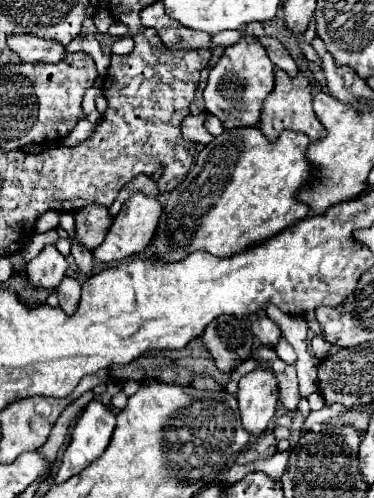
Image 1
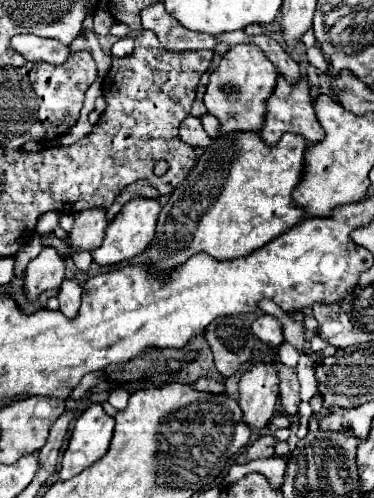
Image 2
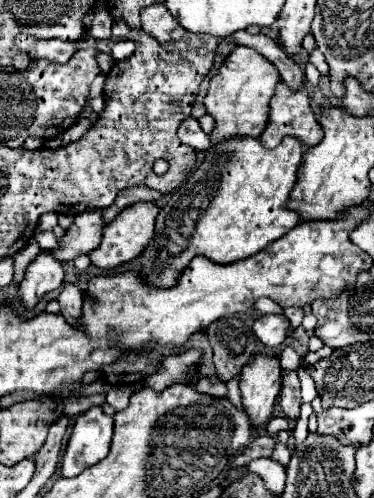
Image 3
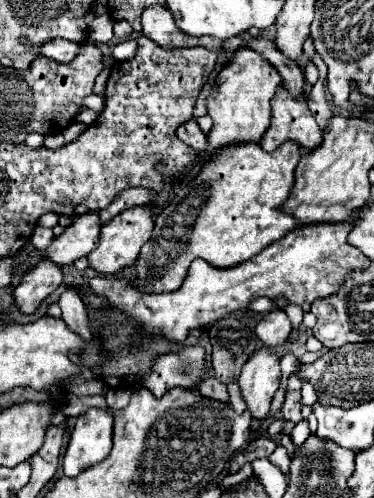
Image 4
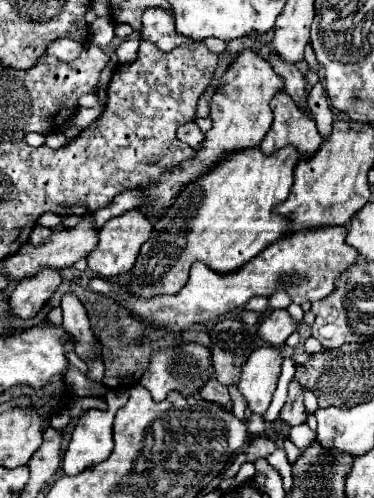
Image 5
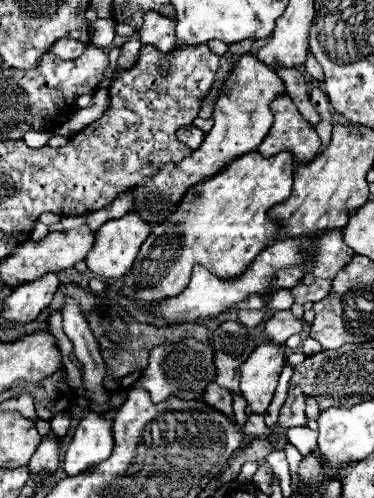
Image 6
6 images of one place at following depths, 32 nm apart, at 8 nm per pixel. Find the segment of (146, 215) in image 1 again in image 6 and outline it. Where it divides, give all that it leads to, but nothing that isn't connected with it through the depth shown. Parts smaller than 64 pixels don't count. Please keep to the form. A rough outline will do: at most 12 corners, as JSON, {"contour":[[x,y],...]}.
{"contour":[[136,212],[108,220],[84,260],[102,278],[120,278],[150,234]]}

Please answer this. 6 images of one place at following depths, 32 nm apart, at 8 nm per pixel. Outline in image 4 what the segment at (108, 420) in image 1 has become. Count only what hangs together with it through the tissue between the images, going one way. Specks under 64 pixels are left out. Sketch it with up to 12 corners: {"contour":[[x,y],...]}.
{"contour":[[112,414],[76,420],[62,470],[76,476],[112,450]]}

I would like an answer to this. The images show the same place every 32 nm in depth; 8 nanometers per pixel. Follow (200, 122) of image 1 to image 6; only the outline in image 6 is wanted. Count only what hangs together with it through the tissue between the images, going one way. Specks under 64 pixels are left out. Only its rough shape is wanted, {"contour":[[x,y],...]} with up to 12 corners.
{"contour":[[196,126],[178,130],[178,140],[196,150],[204,140],[204,132]]}

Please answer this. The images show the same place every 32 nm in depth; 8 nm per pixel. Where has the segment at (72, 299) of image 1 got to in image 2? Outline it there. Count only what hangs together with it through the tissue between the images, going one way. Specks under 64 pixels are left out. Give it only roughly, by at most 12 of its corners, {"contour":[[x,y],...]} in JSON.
{"contour":[[76,280],[60,286],[60,312],[74,318],[80,310],[82,288]]}

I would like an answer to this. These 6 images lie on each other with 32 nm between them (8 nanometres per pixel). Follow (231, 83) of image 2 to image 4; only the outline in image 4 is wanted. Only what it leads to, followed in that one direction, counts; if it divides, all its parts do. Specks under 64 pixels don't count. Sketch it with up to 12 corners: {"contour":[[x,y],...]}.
{"contour":[[242,48],[208,98],[208,160],[260,142],[280,74]]}

